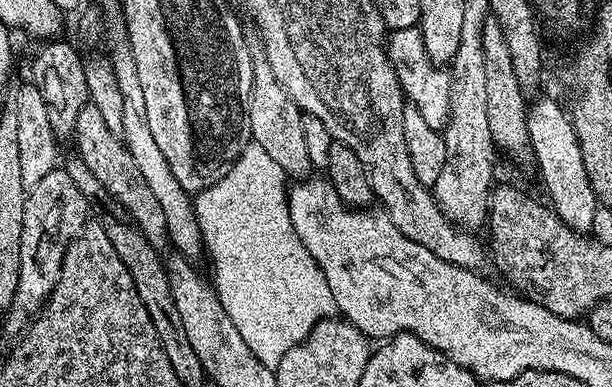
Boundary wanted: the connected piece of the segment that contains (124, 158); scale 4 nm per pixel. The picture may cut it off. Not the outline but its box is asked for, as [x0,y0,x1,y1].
[73,102,168,247]

